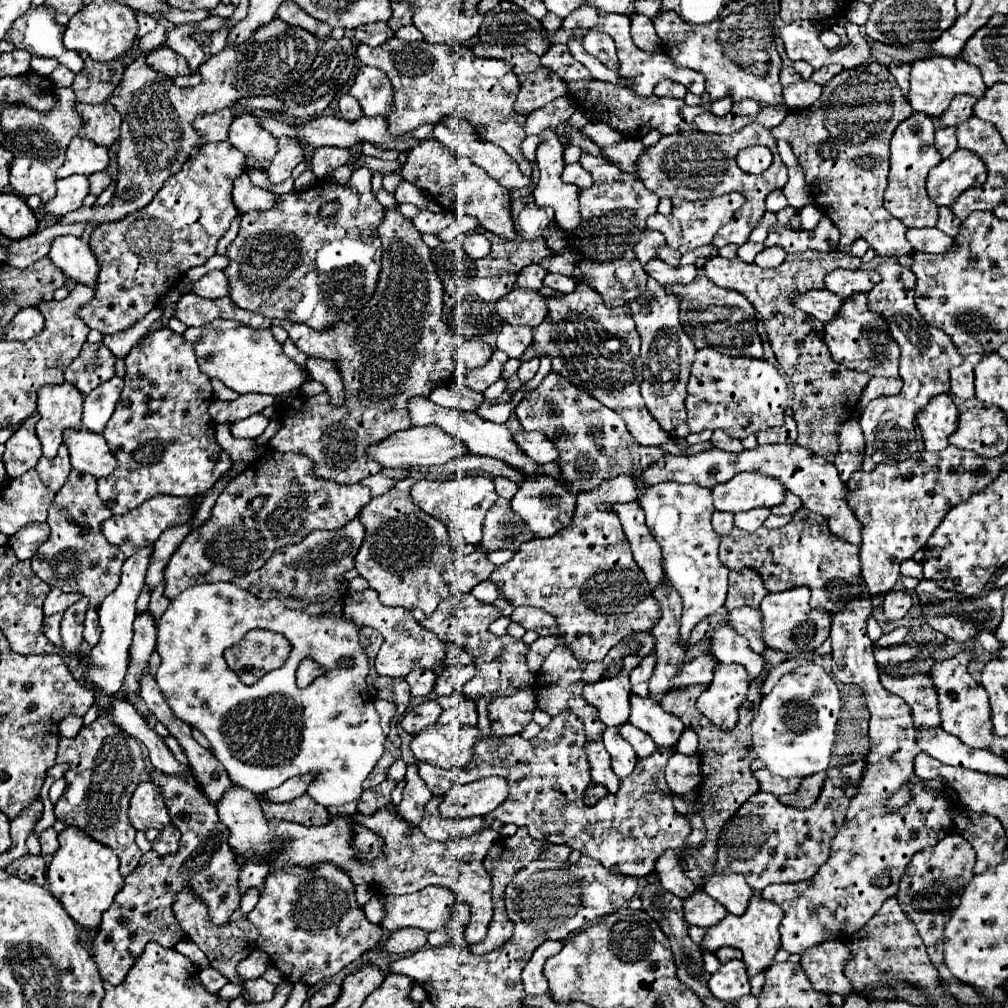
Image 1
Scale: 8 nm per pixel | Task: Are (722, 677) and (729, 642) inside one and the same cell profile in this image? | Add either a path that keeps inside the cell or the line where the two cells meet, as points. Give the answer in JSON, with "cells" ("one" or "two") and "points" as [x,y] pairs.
{"cells":"two","points":[[716,660],[719,660],[721,663],[726,664],[741,664],[743,665],[743,667],[745,667],[748,675],[753,677]]}

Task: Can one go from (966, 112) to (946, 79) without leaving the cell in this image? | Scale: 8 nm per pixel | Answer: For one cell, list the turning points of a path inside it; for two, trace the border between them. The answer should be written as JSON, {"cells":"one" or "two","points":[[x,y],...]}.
{"cells":"two","points":[[935,119],[939,118],[949,108],[951,101],[960,94],[970,95],[971,97],[974,97],[976,100]]}

